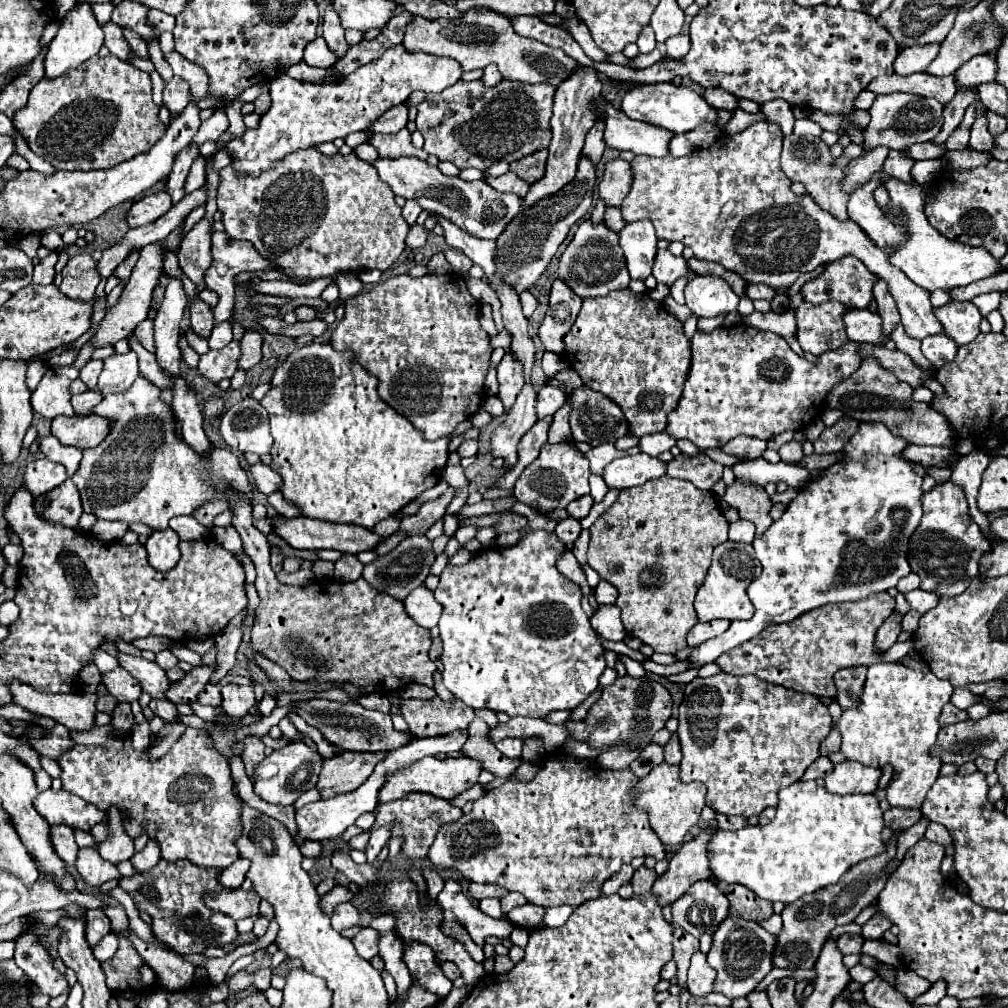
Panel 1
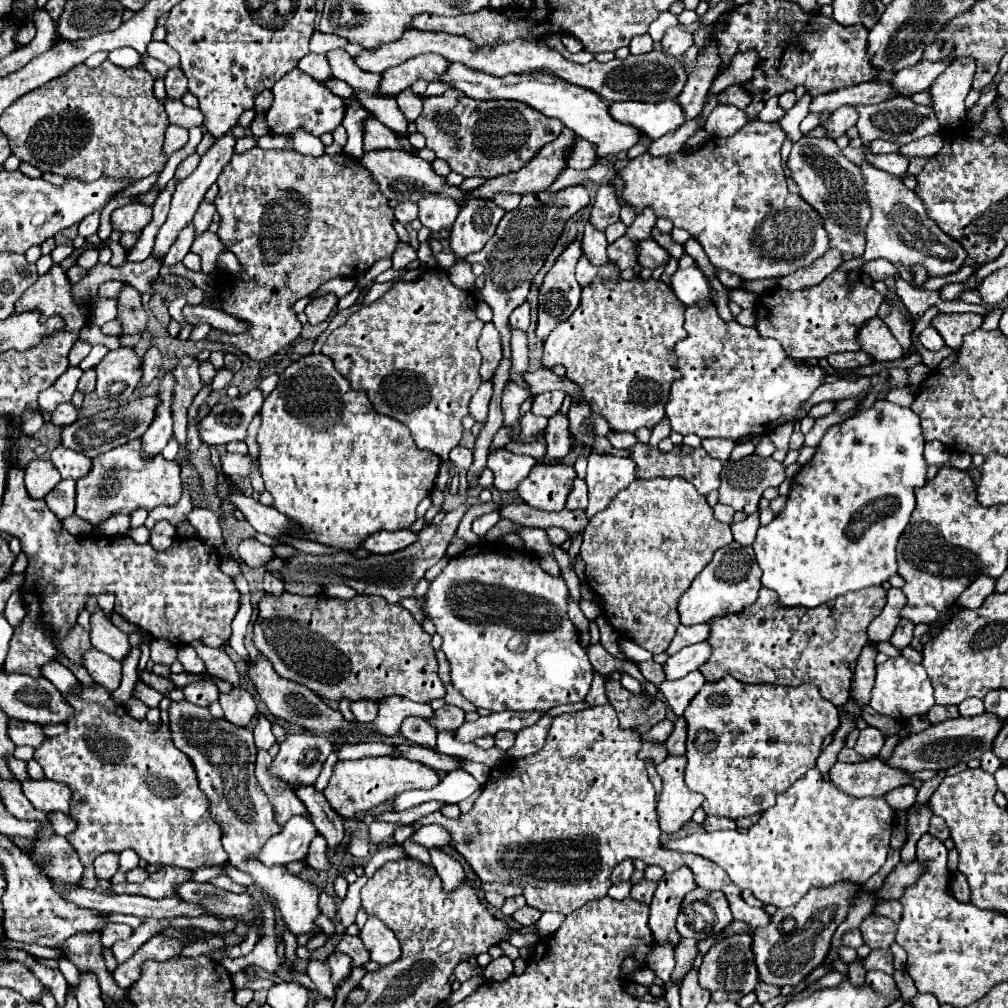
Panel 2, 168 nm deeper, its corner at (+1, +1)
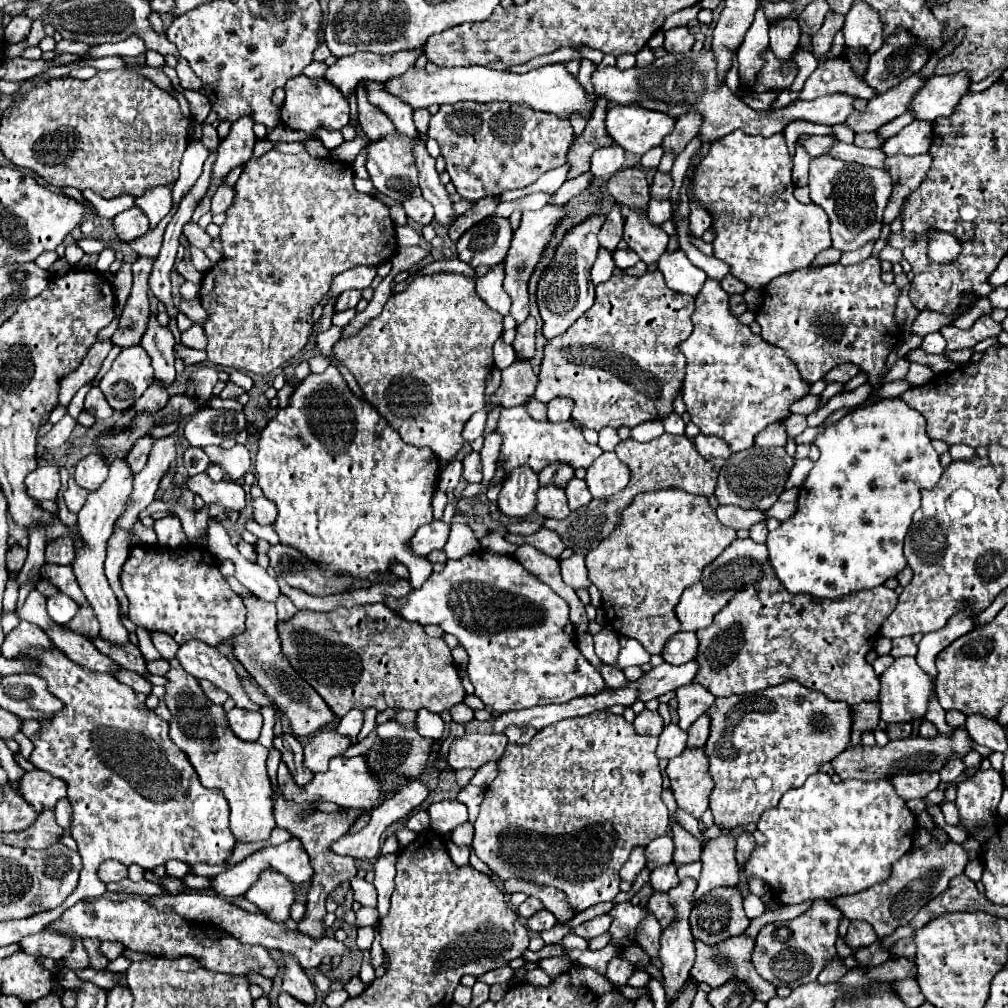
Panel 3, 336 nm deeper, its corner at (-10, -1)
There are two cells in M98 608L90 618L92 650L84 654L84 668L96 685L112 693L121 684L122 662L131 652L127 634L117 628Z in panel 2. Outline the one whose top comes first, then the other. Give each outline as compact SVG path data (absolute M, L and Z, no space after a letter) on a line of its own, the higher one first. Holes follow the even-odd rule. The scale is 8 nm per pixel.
M98 608L90 618L90 640L93 649L104 652L114 660L123 662L131 652L127 634L117 628Z
M88 650L84 654L84 668L96 685L112 693L121 684L121 664L100 650Z

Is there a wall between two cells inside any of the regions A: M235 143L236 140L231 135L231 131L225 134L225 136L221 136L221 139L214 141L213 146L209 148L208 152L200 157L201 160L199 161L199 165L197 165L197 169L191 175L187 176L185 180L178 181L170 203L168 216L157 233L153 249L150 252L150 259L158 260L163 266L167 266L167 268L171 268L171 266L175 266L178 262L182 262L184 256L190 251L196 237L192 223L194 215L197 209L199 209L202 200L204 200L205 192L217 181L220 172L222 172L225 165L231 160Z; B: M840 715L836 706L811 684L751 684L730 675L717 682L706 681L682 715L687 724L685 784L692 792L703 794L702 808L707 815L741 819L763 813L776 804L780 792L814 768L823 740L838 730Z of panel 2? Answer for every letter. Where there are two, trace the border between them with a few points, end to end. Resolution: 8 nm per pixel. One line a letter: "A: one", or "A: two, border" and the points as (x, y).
A: two, border (191, 223), (176, 237), (161, 262)
B: one

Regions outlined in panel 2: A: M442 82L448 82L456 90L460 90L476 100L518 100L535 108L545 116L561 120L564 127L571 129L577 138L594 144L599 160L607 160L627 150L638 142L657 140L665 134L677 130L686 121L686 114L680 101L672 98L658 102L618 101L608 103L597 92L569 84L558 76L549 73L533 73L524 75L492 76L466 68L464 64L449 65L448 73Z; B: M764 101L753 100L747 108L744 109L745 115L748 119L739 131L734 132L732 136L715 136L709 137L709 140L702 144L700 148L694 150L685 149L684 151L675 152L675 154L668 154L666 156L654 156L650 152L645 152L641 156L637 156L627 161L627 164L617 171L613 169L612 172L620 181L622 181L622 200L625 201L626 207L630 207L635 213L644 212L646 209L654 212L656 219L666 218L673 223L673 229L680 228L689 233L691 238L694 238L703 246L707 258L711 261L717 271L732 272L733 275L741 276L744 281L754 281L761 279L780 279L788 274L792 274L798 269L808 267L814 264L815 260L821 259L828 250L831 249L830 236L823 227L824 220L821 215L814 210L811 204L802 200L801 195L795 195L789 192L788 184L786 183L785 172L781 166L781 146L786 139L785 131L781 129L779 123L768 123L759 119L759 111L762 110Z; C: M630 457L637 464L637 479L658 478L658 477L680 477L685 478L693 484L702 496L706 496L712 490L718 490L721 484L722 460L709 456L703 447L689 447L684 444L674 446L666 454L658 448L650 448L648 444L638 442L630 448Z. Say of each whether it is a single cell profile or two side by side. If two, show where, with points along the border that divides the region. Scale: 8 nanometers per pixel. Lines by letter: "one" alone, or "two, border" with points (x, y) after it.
A: two, border (609, 104), (608, 111), (615, 119), (623, 123), (630, 123), (647, 140)
B: one
C: one

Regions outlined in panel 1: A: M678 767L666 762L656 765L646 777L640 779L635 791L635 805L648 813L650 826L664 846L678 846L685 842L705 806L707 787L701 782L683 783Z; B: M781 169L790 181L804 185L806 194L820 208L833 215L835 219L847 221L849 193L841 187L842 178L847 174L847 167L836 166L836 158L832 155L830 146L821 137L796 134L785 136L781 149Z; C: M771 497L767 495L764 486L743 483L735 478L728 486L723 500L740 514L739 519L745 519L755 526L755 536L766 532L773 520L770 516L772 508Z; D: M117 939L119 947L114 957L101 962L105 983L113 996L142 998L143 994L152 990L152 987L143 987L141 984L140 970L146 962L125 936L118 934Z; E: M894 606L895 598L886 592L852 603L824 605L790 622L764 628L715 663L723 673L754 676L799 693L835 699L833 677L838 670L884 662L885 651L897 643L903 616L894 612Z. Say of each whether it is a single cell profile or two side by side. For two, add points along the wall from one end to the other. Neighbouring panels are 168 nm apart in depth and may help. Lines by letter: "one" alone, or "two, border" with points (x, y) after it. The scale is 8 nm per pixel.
A: one
B: one
C: one
D: one
E: two, border (893, 612), (875, 632), (874, 645), (876, 650), (882, 654)

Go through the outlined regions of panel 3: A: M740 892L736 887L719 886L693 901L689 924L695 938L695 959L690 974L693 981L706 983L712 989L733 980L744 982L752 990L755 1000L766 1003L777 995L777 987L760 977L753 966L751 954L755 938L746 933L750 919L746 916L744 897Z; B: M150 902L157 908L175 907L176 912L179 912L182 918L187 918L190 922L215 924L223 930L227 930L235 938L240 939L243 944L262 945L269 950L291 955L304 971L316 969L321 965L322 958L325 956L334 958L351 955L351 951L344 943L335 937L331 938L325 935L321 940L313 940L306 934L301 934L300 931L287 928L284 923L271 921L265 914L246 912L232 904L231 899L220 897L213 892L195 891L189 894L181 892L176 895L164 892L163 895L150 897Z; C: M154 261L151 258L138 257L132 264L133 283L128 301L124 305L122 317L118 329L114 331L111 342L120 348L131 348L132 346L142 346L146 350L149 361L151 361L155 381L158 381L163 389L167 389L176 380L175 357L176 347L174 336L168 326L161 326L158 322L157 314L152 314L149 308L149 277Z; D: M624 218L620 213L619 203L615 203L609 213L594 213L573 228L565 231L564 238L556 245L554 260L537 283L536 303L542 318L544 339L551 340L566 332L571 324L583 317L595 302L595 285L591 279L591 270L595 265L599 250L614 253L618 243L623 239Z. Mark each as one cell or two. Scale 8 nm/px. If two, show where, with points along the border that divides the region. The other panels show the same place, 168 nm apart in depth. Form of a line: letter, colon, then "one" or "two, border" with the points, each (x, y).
A: two, border (745, 933), (730, 936), (715, 944), (695, 939)
B: one
C: two, border (150, 312), (145, 329), (139, 345)
D: two, border (606, 214), (596, 236), (598, 245), (601, 248)

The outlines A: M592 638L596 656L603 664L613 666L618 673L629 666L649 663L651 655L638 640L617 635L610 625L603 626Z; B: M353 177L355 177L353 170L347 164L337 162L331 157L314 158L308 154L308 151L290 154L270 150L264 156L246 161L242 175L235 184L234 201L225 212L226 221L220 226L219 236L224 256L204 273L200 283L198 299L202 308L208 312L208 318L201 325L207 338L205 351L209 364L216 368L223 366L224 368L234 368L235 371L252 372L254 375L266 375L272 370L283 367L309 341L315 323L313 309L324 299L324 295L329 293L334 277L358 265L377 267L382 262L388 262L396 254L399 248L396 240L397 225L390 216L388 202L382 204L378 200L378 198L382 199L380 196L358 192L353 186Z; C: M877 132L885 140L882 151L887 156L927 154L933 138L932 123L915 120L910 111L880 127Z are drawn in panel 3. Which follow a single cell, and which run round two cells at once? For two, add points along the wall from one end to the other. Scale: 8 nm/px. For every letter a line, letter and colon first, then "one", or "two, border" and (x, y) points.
A: two, border (620, 636), (618, 638), (620, 646), (618, 656), (613, 665)
B: one
C: two, border (914, 120), (899, 130), (885, 141)

